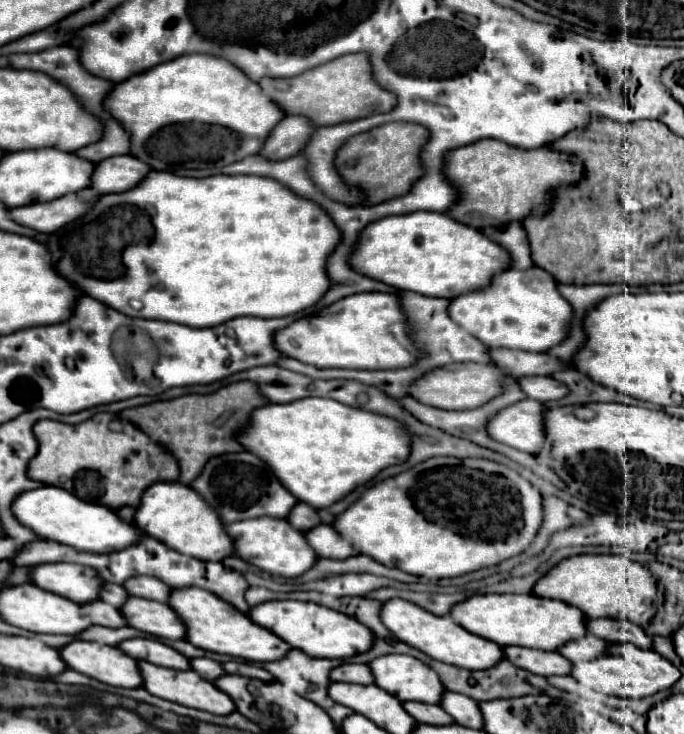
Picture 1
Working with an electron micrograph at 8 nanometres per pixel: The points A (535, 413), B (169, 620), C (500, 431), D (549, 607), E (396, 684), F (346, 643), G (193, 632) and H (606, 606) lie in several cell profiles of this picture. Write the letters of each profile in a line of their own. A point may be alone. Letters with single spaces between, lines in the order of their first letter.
A C
B
D
E
F
G
H

